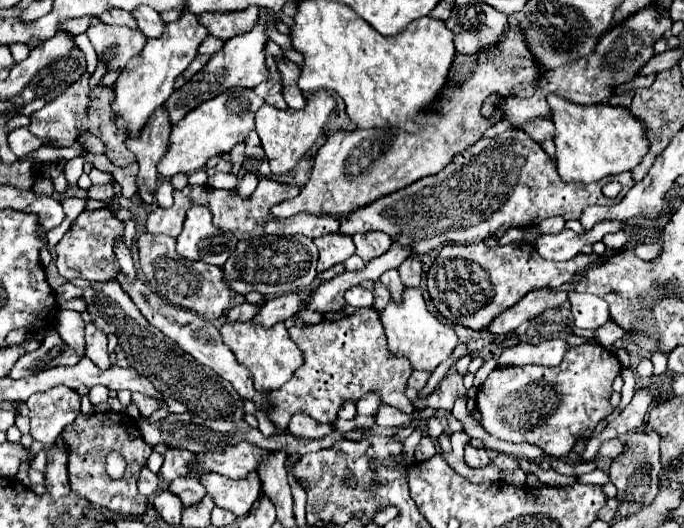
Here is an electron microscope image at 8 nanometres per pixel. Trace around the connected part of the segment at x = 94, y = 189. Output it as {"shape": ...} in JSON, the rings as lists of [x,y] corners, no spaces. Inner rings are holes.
{"shape":[[[92,185],[88,189],[88,197],[98,201],[108,201],[108,199],[114,199],[114,189],[110,185]]]}

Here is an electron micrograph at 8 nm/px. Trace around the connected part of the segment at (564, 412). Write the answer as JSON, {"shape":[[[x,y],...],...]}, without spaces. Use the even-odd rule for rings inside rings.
{"shape":[[[578,345],[570,347],[566,357],[556,367],[540,367],[540,365],[522,365],[522,367],[496,367],[484,385],[478,389],[476,407],[482,413],[482,427],[502,439],[512,443],[532,443],[542,447],[548,455],[562,459],[568,457],[572,447],[578,443],[578,437],[584,433],[592,433],[610,413],[610,393],[616,375],[620,373],[622,365],[618,357],[604,349],[602,345]]]}

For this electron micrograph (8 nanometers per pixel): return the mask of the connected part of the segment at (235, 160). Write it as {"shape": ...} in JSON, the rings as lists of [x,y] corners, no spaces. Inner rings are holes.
{"shape":[[[242,143],[236,145],[230,155],[232,155],[232,171],[230,171],[230,173],[232,173],[232,175],[238,175],[240,167],[242,167],[242,161],[244,161],[244,145],[242,145]]]}

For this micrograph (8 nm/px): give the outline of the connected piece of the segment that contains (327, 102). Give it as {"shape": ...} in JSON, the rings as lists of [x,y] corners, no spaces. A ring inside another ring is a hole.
{"shape":[[[316,91],[316,95],[312,95],[306,101],[306,107],[300,109],[300,111],[294,111],[294,109],[280,111],[280,109],[274,109],[270,105],[262,105],[256,111],[256,131],[262,139],[262,147],[266,151],[266,157],[270,161],[274,175],[290,173],[298,165],[298,161],[306,155],[306,151],[318,139],[324,123],[328,121],[330,113],[334,111],[334,105],[336,103],[334,103],[334,97],[330,93]]]}

